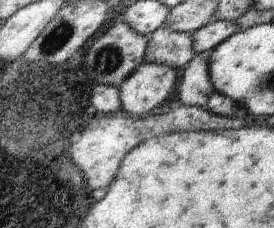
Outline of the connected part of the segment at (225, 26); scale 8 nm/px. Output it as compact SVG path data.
M220 20L210 22L195 31L193 35L193 52L195 54L212 51L218 47L223 41L232 37L235 33L241 31L241 27L236 21Z

